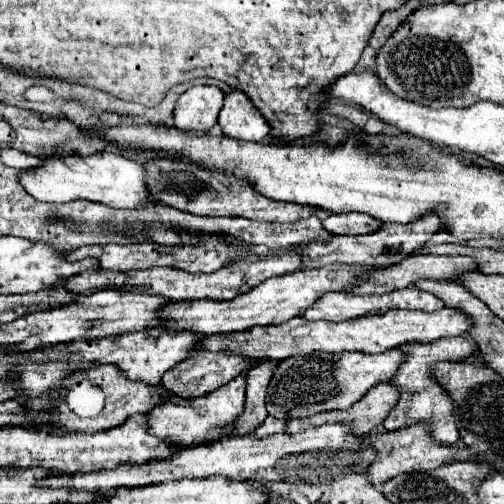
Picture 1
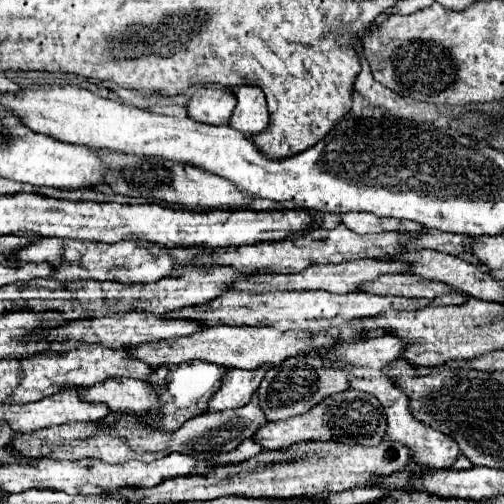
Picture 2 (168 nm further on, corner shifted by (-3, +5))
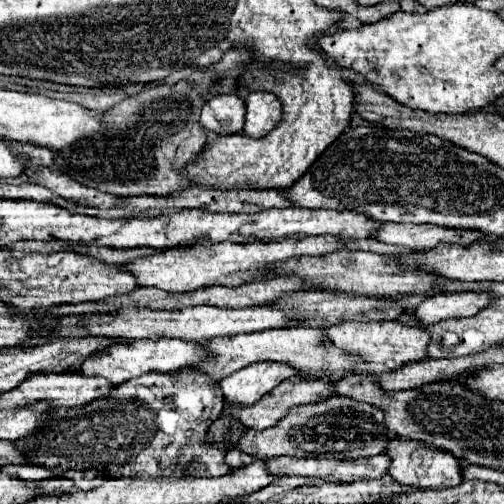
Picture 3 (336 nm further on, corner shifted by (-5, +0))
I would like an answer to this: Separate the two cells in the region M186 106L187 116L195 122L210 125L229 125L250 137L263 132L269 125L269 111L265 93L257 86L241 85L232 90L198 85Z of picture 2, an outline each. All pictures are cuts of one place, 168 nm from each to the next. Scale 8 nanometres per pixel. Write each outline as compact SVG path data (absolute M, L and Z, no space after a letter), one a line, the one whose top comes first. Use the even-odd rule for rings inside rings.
M198 85L187 102L187 116L195 122L228 125L236 105L235 90Z
M241 85L235 88L236 105L229 118L229 126L246 136L256 136L267 129L269 111L261 88Z

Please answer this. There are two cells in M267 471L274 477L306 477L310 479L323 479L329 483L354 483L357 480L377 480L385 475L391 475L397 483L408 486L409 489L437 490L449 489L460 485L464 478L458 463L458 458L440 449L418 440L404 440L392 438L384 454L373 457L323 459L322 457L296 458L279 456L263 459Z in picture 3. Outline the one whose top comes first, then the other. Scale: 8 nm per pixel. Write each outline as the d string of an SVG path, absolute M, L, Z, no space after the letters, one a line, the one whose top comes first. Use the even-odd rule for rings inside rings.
M392 438L388 442L385 454L391 458L388 474L397 483L408 486L409 489L442 491L442 489L456 487L464 481L458 458L444 450L430 448L422 441Z
M379 454L373 457L346 458L336 457L335 459L323 459L322 457L296 458L279 456L270 459L263 459L267 471L274 477L306 477L310 479L323 479L329 483L354 483L357 480L377 480L388 474L388 467L391 466L391 458L387 454Z

